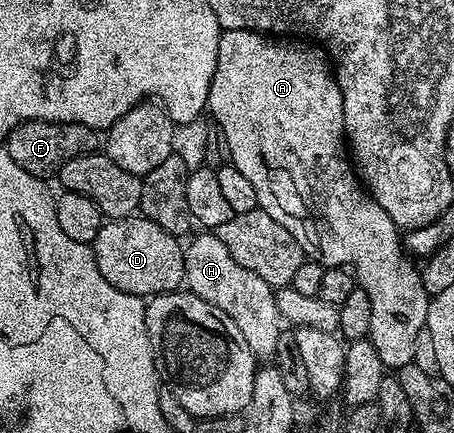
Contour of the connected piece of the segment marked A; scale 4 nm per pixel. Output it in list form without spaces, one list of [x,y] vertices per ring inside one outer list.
[[[222,30],[219,37],[219,53],[217,54],[215,73],[209,86],[207,111],[210,116],[213,114],[212,122],[222,131],[232,166],[237,167],[239,173],[243,173],[243,177],[247,177],[247,181],[251,181],[257,194],[258,208],[266,211],[271,217],[275,217],[275,221],[279,221],[279,225],[283,225],[283,229],[287,229],[287,233],[291,233],[291,237],[295,237],[295,241],[299,241],[299,245],[305,250],[305,254],[310,260],[320,263],[325,269],[330,267],[348,269],[356,286],[365,291],[367,297],[371,297],[371,329],[367,338],[375,345],[375,353],[379,353],[379,361],[383,361],[383,365],[387,369],[400,369],[412,363],[416,338],[419,337],[420,331],[425,329],[427,309],[431,297],[421,280],[421,271],[418,268],[413,268],[414,260],[407,254],[402,232],[395,225],[395,221],[391,221],[391,217],[387,217],[387,209],[383,209],[383,205],[376,203],[372,195],[365,190],[354,164],[347,154],[343,93],[337,84],[337,77],[328,54],[320,46],[309,41],[290,41],[288,38],[274,37],[260,31]]]

